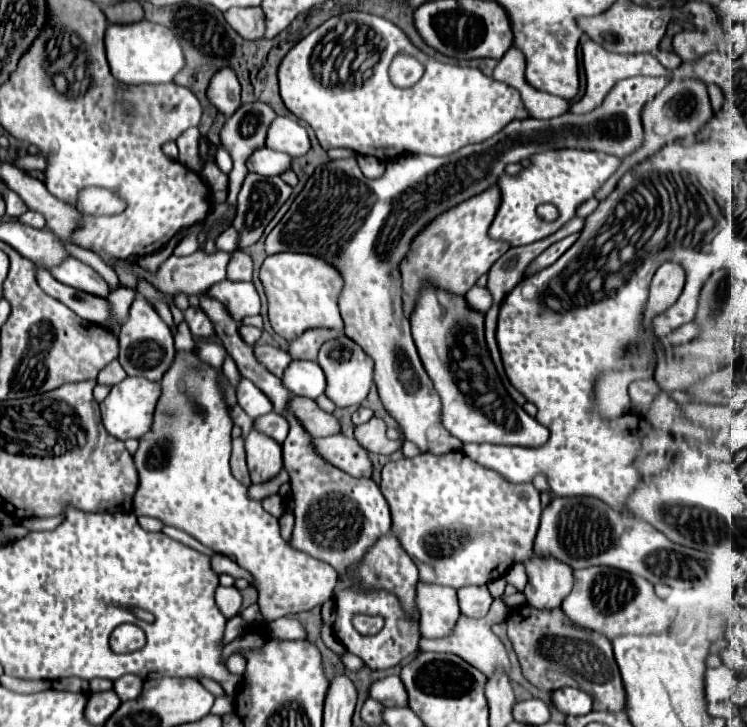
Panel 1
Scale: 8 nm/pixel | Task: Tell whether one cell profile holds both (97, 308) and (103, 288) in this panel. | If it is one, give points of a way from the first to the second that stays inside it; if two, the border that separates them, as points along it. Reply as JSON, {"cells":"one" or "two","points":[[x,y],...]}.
{"cells":"two","points":[[49,269],[53,277],[62,284],[70,285],[75,289],[79,289],[79,291],[85,291],[89,295],[96,295],[103,299],[107,298]]}

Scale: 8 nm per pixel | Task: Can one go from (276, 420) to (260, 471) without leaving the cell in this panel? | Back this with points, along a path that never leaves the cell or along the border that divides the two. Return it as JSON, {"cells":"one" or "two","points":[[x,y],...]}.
{"cells":"two","points":[[253,428],[256,428],[263,435],[271,436],[271,439],[282,444]]}

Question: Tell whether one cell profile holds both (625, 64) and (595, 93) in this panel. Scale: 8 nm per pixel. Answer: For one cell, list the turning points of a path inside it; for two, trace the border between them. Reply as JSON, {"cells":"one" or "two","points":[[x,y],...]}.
{"cells":"one","points":[[591,84]]}

